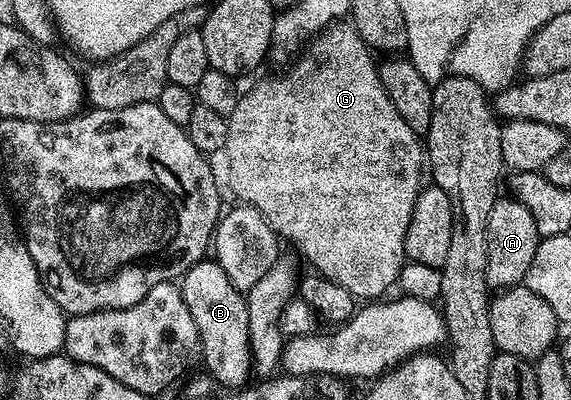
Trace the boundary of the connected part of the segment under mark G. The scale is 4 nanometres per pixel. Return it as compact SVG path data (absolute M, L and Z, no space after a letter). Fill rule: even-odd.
M345 21L331 24L308 44L307 50L286 70L290 71L285 76L277 75L274 79L261 79L246 95L244 92L238 98L235 109L227 117L229 128L223 148L223 156L225 155L226 161L229 162L229 187L241 198L238 200L242 204L259 209L259 213L263 213L263 217L268 219L278 236L284 242L286 239L287 242L293 243L294 249L313 266L310 268L314 272L342 286L357 301L380 300L386 294L384 291L396 284L401 267L407 261L405 238L411 225L411 213L415 209L417 195L423 186L422 140L418 132L413 131L411 125L403 121L403 117L399 117L395 105L391 105L391 97L387 97L383 89L383 81L379 81L377 64L378 60L374 52L361 40L352 25Z

